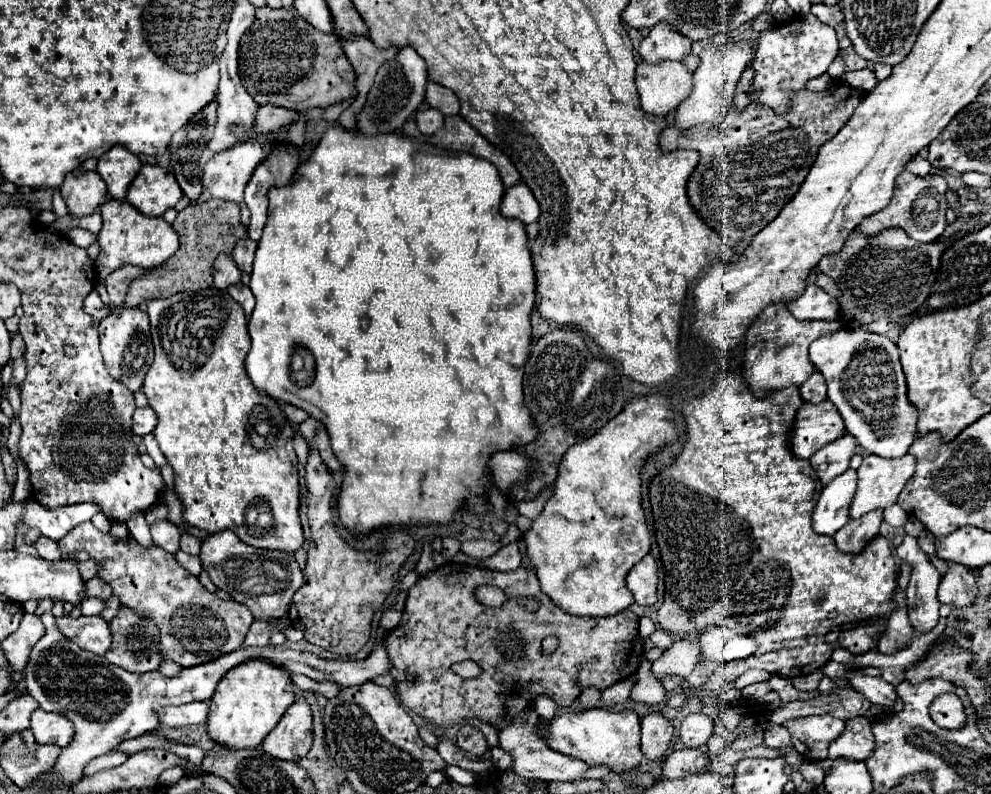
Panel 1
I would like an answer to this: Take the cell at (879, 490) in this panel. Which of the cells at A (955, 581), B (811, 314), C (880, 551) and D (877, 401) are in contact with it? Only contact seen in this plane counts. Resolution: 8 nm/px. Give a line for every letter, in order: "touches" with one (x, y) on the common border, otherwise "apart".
A: apart
B: apart
C: apart
D: touches (884, 456)

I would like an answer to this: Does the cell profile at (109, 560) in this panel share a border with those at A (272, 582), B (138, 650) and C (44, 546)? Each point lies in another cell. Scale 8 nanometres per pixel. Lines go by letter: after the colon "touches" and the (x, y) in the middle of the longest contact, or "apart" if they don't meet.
A: touches (245, 606)
B: touches (152, 621)
C: touches (59, 549)

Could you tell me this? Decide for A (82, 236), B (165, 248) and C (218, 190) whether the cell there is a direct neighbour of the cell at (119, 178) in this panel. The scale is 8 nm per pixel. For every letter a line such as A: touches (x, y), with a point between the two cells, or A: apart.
A: apart
B: touches (116, 198)
C: apart

